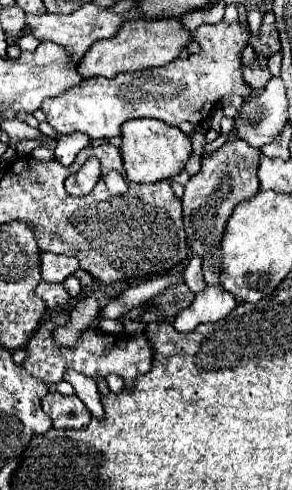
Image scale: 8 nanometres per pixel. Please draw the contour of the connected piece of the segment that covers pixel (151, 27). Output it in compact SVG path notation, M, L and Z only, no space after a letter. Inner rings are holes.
M133 18L123 22L123 26L113 38L95 42L95 46L91 46L83 56L83 60L79 62L79 72L83 78L93 78L93 76L113 78L119 72L165 66L173 62L181 54L181 50L189 46L189 42L193 42L193 32L183 28L179 18L165 18L165 20Z

